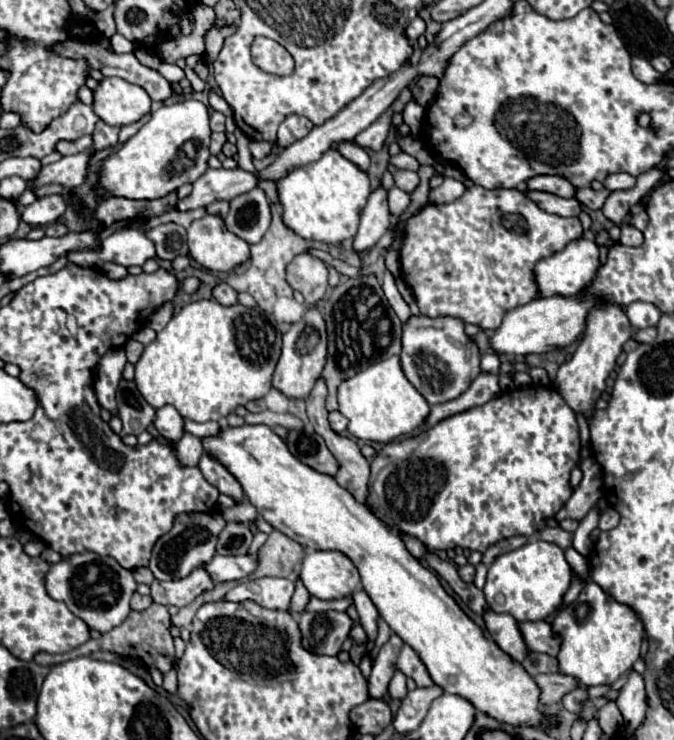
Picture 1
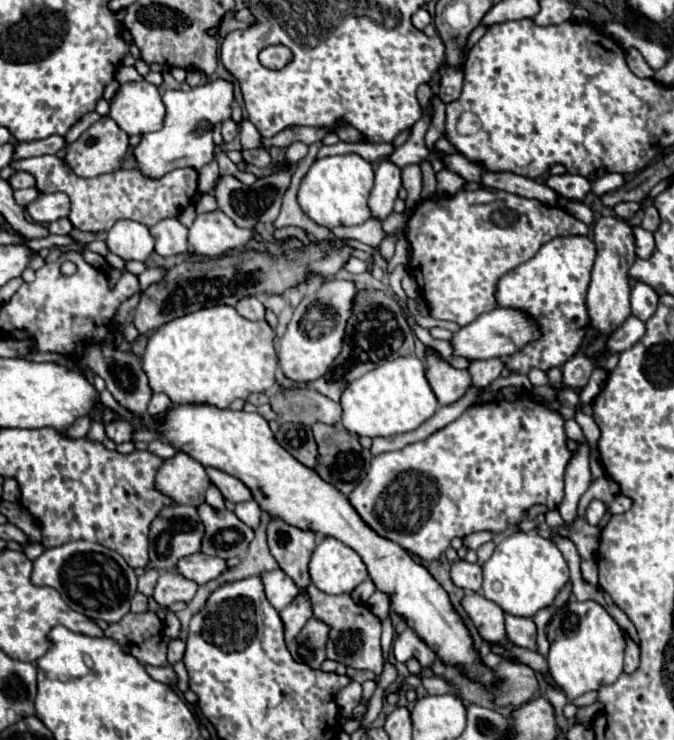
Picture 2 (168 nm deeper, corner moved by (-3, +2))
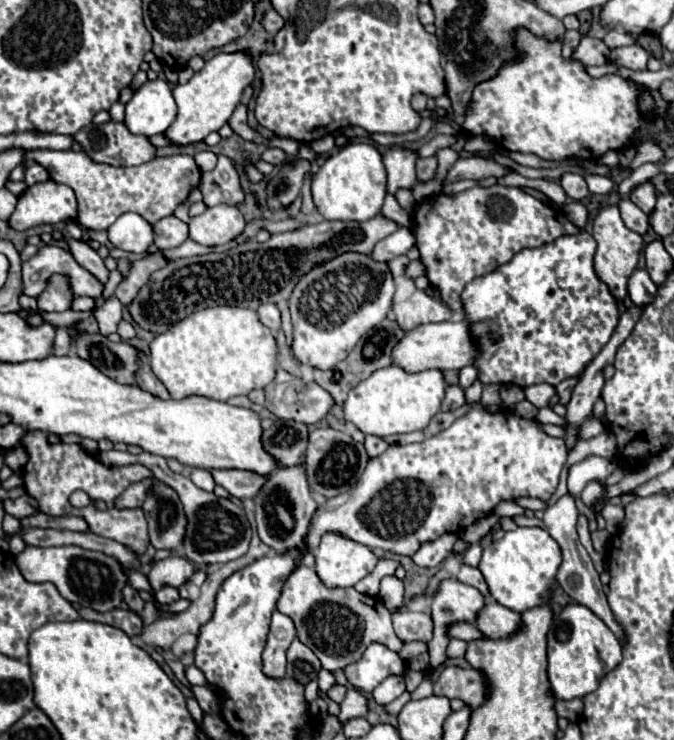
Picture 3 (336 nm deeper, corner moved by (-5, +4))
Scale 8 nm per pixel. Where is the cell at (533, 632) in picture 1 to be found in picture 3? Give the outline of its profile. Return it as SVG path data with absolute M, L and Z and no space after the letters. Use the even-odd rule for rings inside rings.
M488 600L474 624L488 638L508 638L520 628L520 614L494 600Z

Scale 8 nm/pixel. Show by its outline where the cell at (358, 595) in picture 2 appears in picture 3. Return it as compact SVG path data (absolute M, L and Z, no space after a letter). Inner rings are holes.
M385 576L380 582L379 598L393 612L404 602L404 584L396 576Z

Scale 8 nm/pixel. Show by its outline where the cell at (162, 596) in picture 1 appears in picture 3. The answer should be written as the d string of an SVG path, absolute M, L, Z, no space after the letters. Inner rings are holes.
M164 586L164 588L160 588L160 590L156 592L156 602L158 602L158 604L172 604L172 602L176 602L178 598L180 598L180 594L178 594L178 590L172 588L172 586Z

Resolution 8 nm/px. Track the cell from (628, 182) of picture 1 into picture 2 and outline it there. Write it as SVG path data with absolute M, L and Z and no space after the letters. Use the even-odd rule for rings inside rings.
M608 172L608 174L604 174L600 180L594 182L592 192L594 192L594 194L606 194L606 192L610 192L610 190L620 188L622 184L624 184L624 176L622 176L622 174Z

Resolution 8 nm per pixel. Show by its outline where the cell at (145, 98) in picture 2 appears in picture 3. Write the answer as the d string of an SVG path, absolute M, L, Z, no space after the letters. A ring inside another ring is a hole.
M156 78L148 80L138 88L132 100L126 104L124 124L132 134L154 136L164 134L168 126L176 120L176 102L168 82Z

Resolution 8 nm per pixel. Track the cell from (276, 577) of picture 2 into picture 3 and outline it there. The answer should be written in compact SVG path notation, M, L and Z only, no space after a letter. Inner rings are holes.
M298 566L288 576L278 600L278 610L292 618L298 640L306 644L330 672L356 662L372 642L380 642L396 652L404 646L394 634L390 610L384 606L384 602L380 602L380 598L360 594L354 588L324 586L316 570L308 566Z

